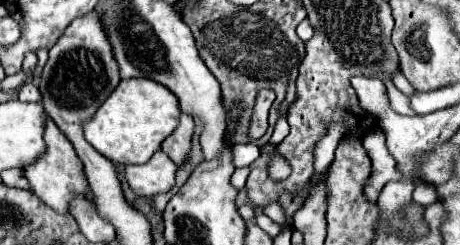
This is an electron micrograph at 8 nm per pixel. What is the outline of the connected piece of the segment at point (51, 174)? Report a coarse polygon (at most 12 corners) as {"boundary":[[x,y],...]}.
{"boundary":[[46,116],[44,156],[22,172],[58,212],[86,192],[82,162]]}

